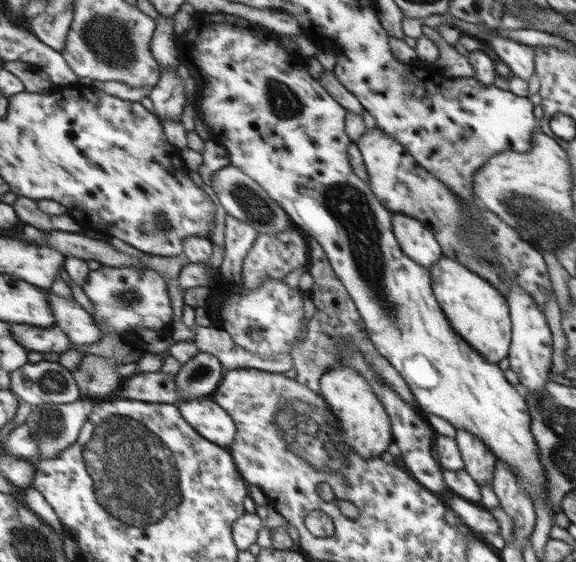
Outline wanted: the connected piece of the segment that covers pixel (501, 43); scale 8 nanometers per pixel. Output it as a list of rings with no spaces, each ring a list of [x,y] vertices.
[[[493,36],[488,38],[485,42],[490,43],[494,52],[498,55],[497,57],[501,60],[502,63],[506,63],[508,68],[514,72],[515,76],[522,78],[524,80],[530,80],[532,74],[535,73],[535,60],[534,60],[534,51],[532,46],[526,46],[515,40],[510,40],[509,38],[502,38],[498,36]]]

